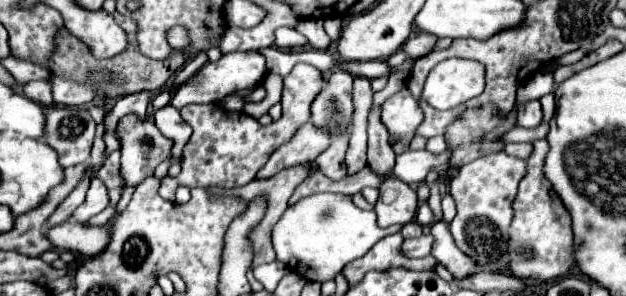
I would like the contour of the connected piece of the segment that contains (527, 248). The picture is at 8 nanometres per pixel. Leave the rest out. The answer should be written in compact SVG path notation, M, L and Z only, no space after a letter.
M534 142L534 154L528 158L528 174L520 182L518 196L514 200L514 220L510 224L510 270L520 278L558 278L564 276L574 262L574 232L570 214L544 176L546 154L548 142Z

